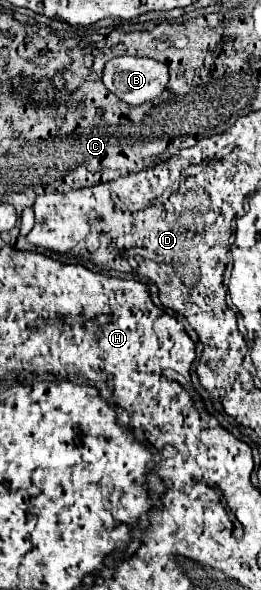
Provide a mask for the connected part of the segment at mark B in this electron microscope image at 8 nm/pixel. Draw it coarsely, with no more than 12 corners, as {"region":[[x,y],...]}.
{"region":[[114,57],[104,85],[128,105],[158,97],[168,67]]}

